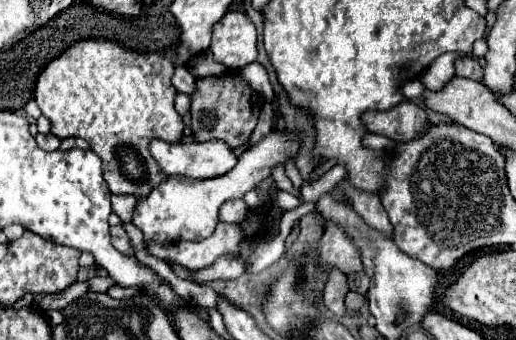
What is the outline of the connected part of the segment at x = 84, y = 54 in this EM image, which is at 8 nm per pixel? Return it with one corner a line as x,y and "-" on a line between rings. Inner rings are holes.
85,39
71,45
61,57
51,61
37,79
35,101
51,121
51,135
59,139
81,137
103,161
103,177
115,195
147,197
163,177
155,159
149,157
149,141
161,139
179,143
183,139
183,119
173,107
175,87
171,85
173,63
163,53
127,51
111,41
-
133,145
147,167
147,177
139,183
129,181
117,157
117,149

